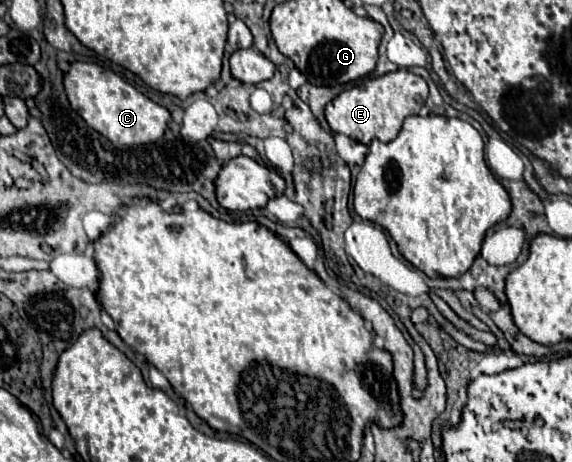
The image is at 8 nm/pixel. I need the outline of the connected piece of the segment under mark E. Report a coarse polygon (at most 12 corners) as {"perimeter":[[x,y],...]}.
{"perimeter":[[408,69],[364,81],[326,105],[334,133],[390,143],[428,85]]}

